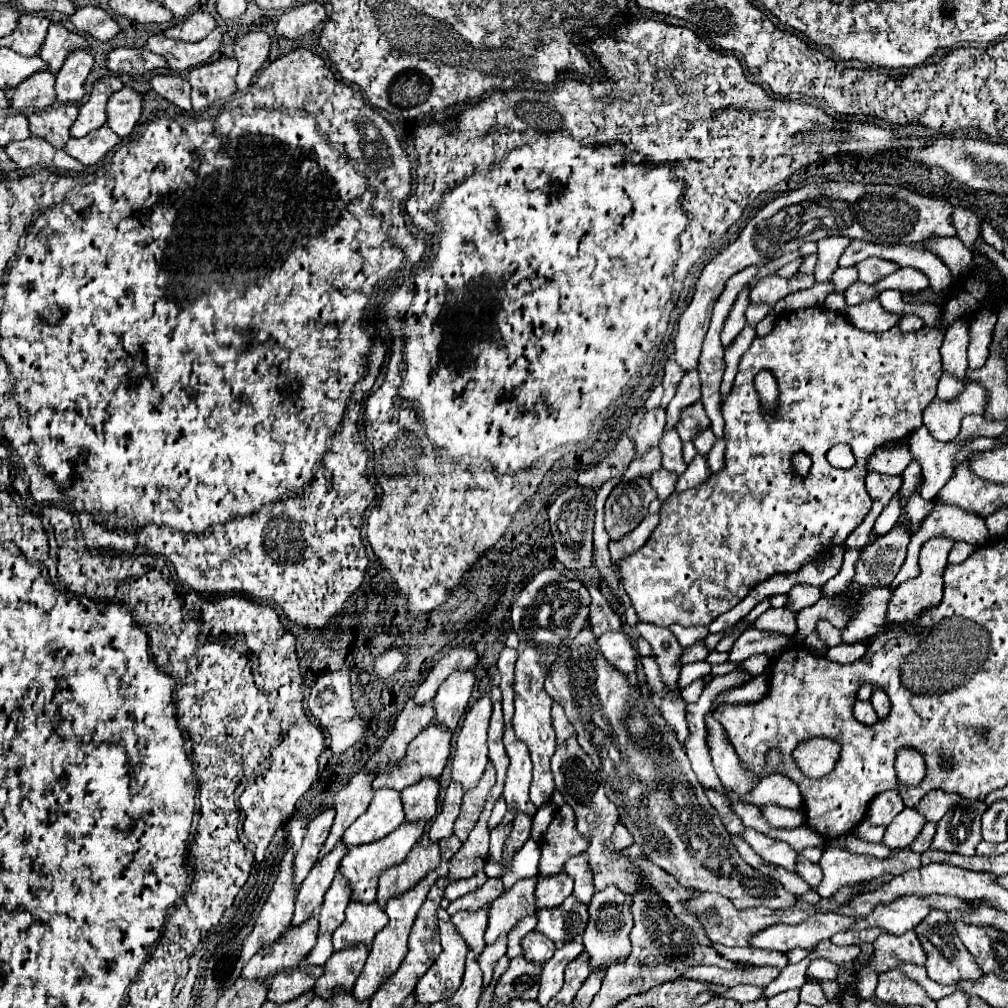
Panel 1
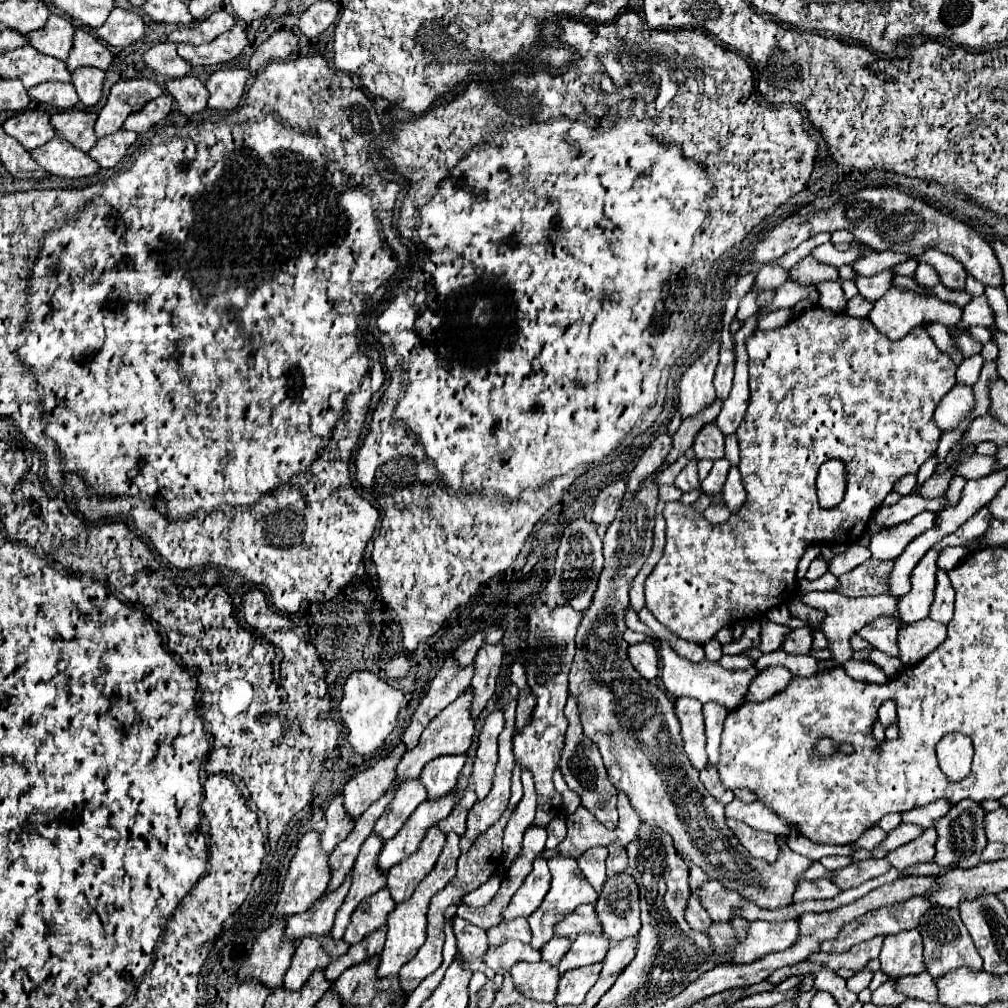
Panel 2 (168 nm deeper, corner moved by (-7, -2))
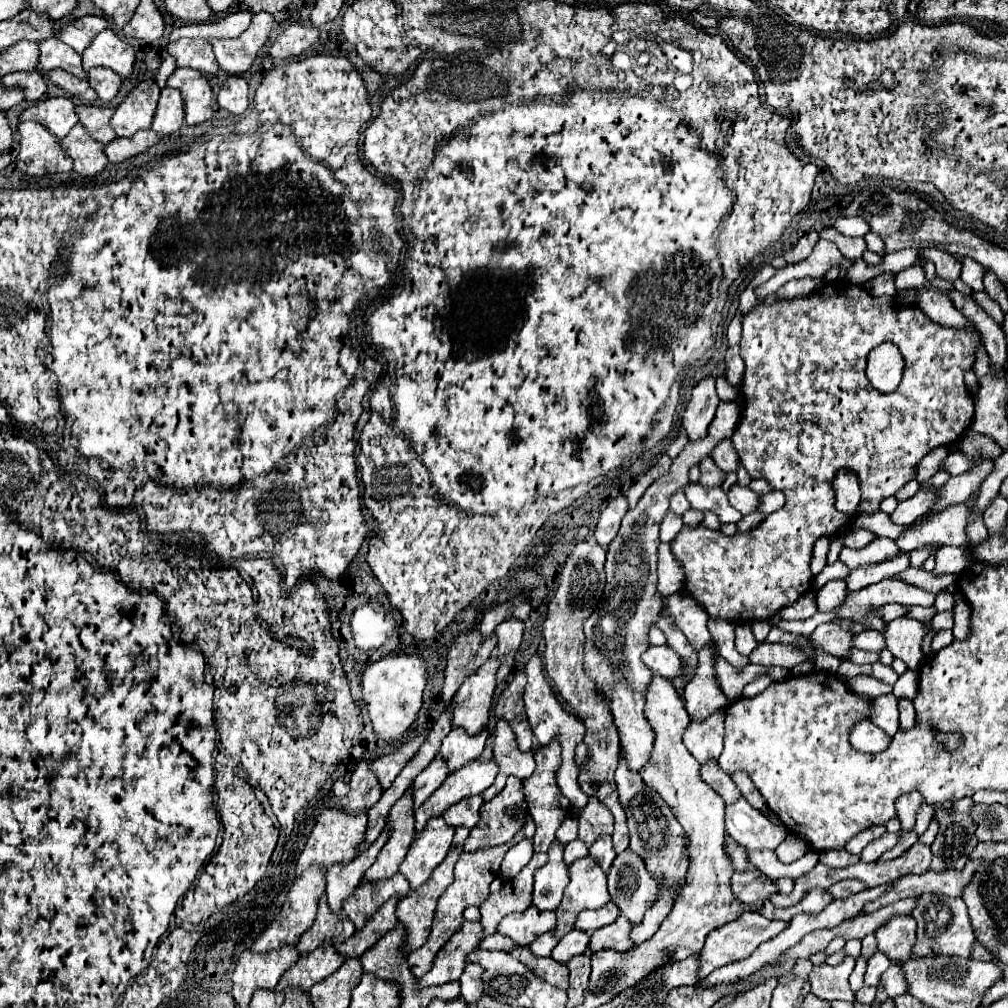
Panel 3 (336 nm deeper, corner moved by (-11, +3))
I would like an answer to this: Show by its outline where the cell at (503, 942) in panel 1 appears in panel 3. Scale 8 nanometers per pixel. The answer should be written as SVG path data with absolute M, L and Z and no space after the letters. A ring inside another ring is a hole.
M531 907L523 913L511 913L499 923L499 933L505 937L511 937L517 945L529 945L539 935L555 929L557 917L553 911L539 911L537 907Z

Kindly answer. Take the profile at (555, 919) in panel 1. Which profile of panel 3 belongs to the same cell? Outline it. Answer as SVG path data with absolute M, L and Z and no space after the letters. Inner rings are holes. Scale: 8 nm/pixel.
M609 901L609 903L603 905L601 909L579 913L577 923L575 923L575 929L583 929L585 933L593 933L593 931L597 931L597 929L603 927L603 925L613 923L617 917L619 917L619 907Z

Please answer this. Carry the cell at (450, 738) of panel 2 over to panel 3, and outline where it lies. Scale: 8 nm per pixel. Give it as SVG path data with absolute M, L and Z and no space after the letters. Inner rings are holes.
M489 657L477 673L467 677L453 697L453 725L463 727L467 733L475 735L487 725L493 691L495 691L495 673L499 669L499 659Z

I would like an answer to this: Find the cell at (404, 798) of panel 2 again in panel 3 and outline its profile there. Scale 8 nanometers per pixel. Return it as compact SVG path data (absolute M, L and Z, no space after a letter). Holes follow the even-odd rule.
M439 755L437 759L433 759L429 763L427 769L423 769L417 779L413 781L413 797L415 797L415 807L419 807L425 799L431 797L431 793L435 789L441 787L441 783L447 779L449 775L449 769L447 769L447 763L443 761L443 757Z

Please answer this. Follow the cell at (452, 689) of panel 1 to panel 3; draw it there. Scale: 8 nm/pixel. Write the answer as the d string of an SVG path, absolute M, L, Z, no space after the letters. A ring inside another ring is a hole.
M511 617L509 621L503 621L503 625L499 625L499 629L495 629L495 635L499 639L497 643L497 657L501 661L499 673L497 673L497 681L505 681L505 677L511 673L513 669L513 661L515 661L515 653L523 641L523 621L517 617Z

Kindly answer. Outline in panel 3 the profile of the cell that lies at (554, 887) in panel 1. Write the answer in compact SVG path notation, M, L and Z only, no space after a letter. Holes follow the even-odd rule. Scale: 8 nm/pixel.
M591 857L577 859L571 867L571 881L565 887L563 901L555 911L559 923L555 927L555 935L561 939L575 927L575 919L583 909L599 909L609 903L607 877L597 861Z

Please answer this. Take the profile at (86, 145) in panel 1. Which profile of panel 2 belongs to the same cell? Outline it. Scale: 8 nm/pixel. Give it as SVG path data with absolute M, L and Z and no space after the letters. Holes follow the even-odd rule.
M119 130L115 134L103 136L97 140L97 144L87 152L101 168L113 168L123 154L127 152L127 148L135 142L137 134L135 132L127 132L127 130Z

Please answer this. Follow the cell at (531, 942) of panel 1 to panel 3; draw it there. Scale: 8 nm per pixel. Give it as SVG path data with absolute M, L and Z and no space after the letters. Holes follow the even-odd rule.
M573 929L571 933L567 933L567 935L559 941L559 945L553 949L551 957L553 957L555 961L567 963L571 957L583 955L587 949L589 949L589 935L587 935L585 931Z

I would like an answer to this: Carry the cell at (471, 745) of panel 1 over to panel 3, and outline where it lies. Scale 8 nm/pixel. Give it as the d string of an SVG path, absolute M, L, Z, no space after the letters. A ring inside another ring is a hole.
M499 719L497 727L495 727L495 747L493 747L493 759L499 765L499 775L495 779L495 783L483 793L483 799L489 801L493 799L505 785L507 777L513 775L517 779L529 779L533 769L535 769L535 759L533 759L533 751L521 751L517 741L515 741L515 733L509 727L507 721Z

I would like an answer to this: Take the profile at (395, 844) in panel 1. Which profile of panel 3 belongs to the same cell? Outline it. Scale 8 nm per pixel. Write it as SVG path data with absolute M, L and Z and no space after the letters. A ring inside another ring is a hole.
M475 759L461 769L449 773L445 783L415 811L415 831L419 833L431 817L441 815L447 807L473 795L481 795L497 777L493 759Z

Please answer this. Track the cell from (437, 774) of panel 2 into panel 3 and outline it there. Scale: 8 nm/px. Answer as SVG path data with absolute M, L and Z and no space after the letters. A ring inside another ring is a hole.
M453 727L451 733L443 739L439 755L443 755L443 759L447 761L449 771L455 771L483 753L487 737L487 729L481 729L481 733L477 735L469 735L463 731L463 727Z

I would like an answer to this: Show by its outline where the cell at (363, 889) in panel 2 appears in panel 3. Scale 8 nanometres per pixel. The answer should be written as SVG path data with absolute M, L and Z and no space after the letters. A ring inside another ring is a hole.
M407 791L405 797L393 805L393 809L389 813L389 821L387 821L387 825L393 827L391 837L389 837L387 845L381 849L377 861L367 869L363 883L389 879L389 877L393 877L393 873L399 871L399 865L415 837L415 809L413 809L411 799L413 799L413 795L411 795L411 791Z

